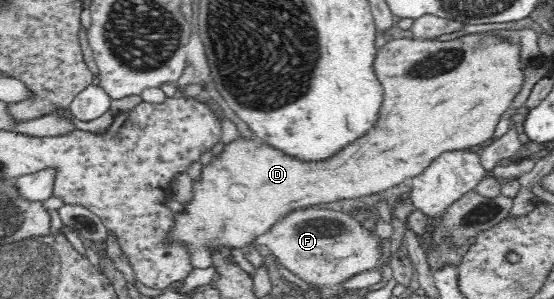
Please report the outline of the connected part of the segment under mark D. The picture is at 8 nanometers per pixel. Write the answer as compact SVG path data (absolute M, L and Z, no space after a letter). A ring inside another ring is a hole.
M468 34L450 42L437 42L431 39L408 38L392 39L390 37L383 39L379 46L374 62L371 64L375 79L381 84L384 94L382 96L382 106L378 112L378 122L376 126L372 126L370 134L362 134L360 138L356 138L354 142L350 142L348 146L344 146L344 150L338 150L336 154L332 154L332 158L324 158L320 162L304 162L298 158L292 158L290 154L284 154L282 150L276 150L264 142L260 142L258 138L250 138L250 136L238 136L232 141L226 143L218 154L212 155L210 162L203 164L198 179L192 179L192 197L182 203L182 210L173 211L173 223L171 229L168 229L168 236L164 238L164 245L181 245L187 250L187 255L191 266L194 269L208 268L212 263L212 249L220 250L221 247L229 249L244 248L251 249L254 241L279 220L281 216L288 214L296 209L304 207L314 207L318 204L326 204L344 200L345 198L358 198L360 196L374 195L377 193L388 194L393 186L408 183L410 178L420 174L436 157L439 157L445 150L458 150L468 148L491 138L500 120L501 114L510 108L515 95L520 90L524 79L523 69L520 61L521 47L513 44L512 40L495 38L487 36L487 34Z

